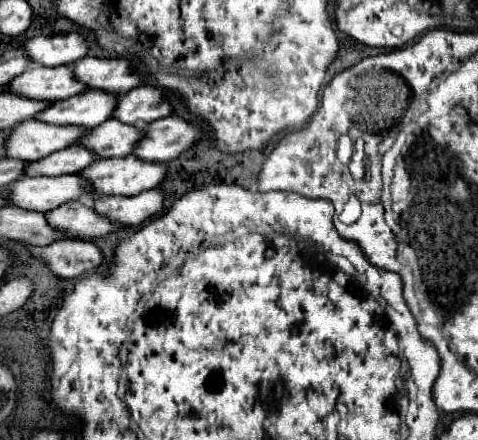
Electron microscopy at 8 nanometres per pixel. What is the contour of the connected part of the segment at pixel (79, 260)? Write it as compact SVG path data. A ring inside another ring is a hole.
M63 239L47 247L29 247L29 249L33 255L43 257L53 273L67 279L79 277L105 265L103 251L91 241Z

